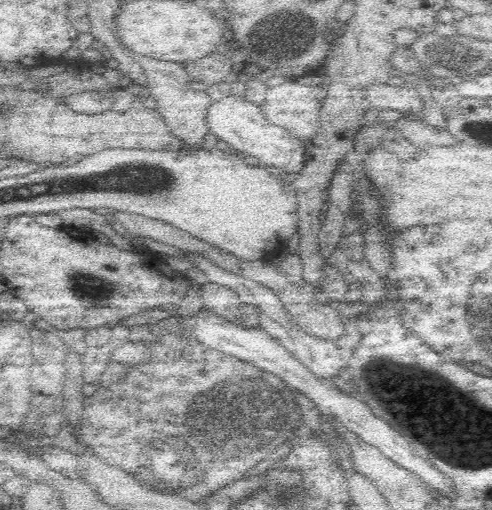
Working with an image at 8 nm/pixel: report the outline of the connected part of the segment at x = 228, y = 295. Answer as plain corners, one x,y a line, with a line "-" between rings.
209,283
200,286
200,296
205,308
215,311
215,314
225,317
227,321
239,323
239,297
231,287

